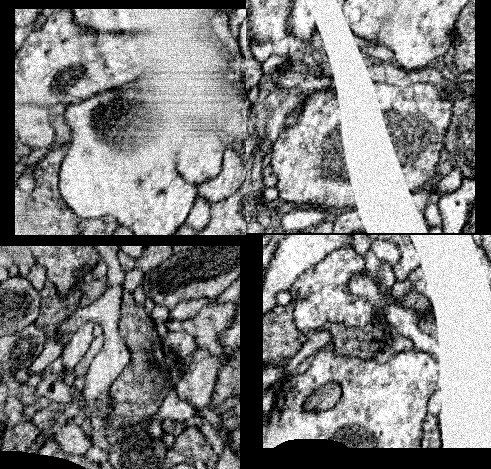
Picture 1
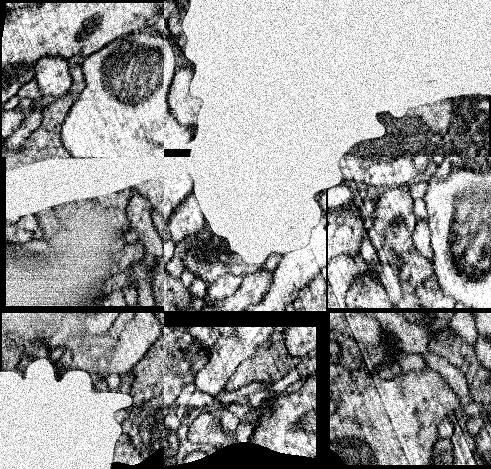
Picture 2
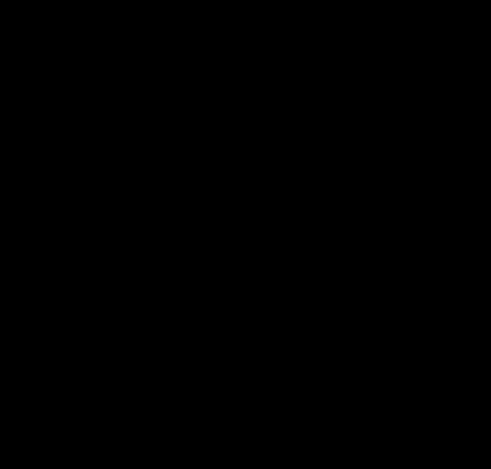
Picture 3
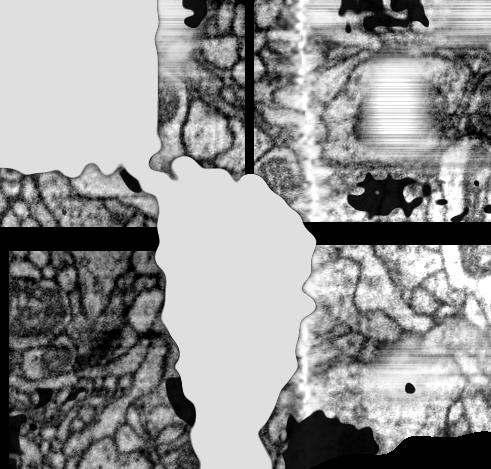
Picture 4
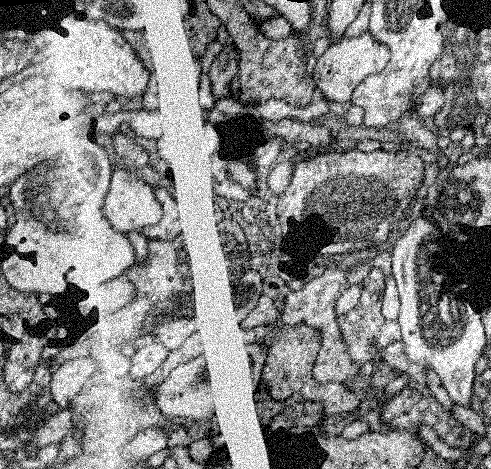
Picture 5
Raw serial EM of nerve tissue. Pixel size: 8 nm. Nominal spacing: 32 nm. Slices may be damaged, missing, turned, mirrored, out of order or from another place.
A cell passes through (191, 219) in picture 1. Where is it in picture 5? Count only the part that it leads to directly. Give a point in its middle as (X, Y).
(139, 240)

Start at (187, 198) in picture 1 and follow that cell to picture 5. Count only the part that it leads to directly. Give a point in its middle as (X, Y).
(67, 246)

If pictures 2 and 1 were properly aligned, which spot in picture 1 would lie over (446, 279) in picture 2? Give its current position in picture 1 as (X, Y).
(490, 252)

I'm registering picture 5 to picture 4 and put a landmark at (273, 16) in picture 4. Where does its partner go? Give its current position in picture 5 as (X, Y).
(226, 89)

